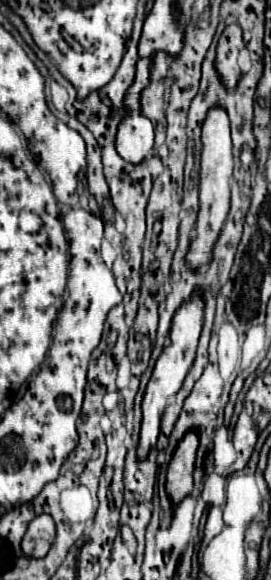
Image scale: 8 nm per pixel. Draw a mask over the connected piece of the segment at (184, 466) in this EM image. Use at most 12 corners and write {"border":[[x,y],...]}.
{"border":[[187,431],[167,469],[173,505],[193,491],[197,433]]}

